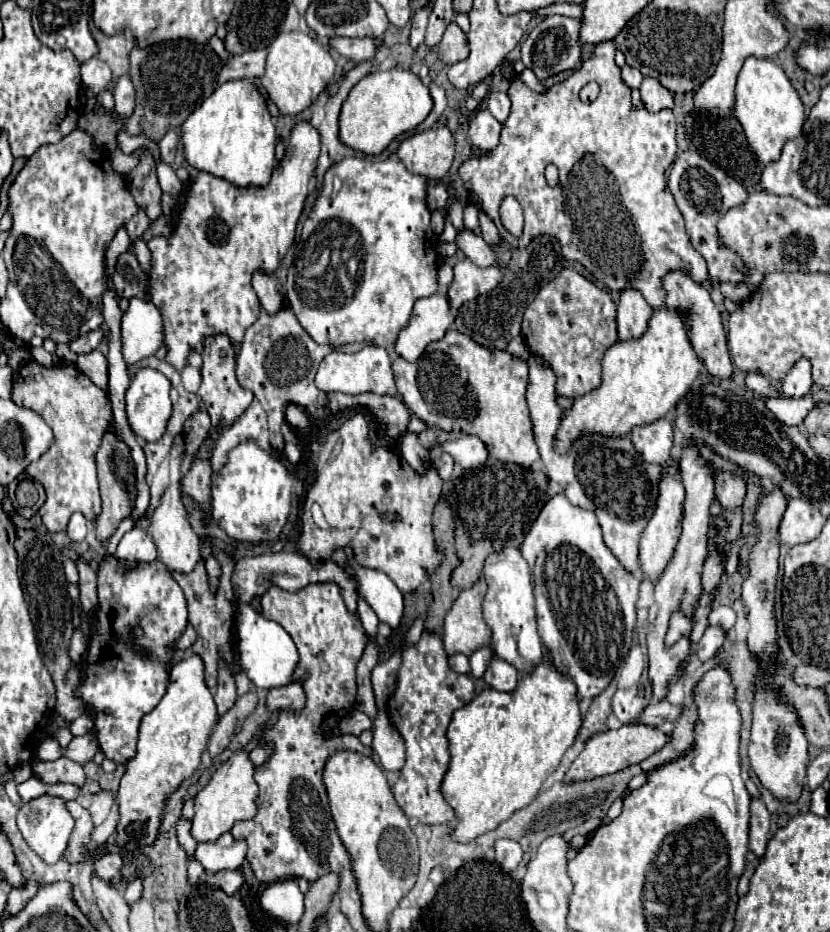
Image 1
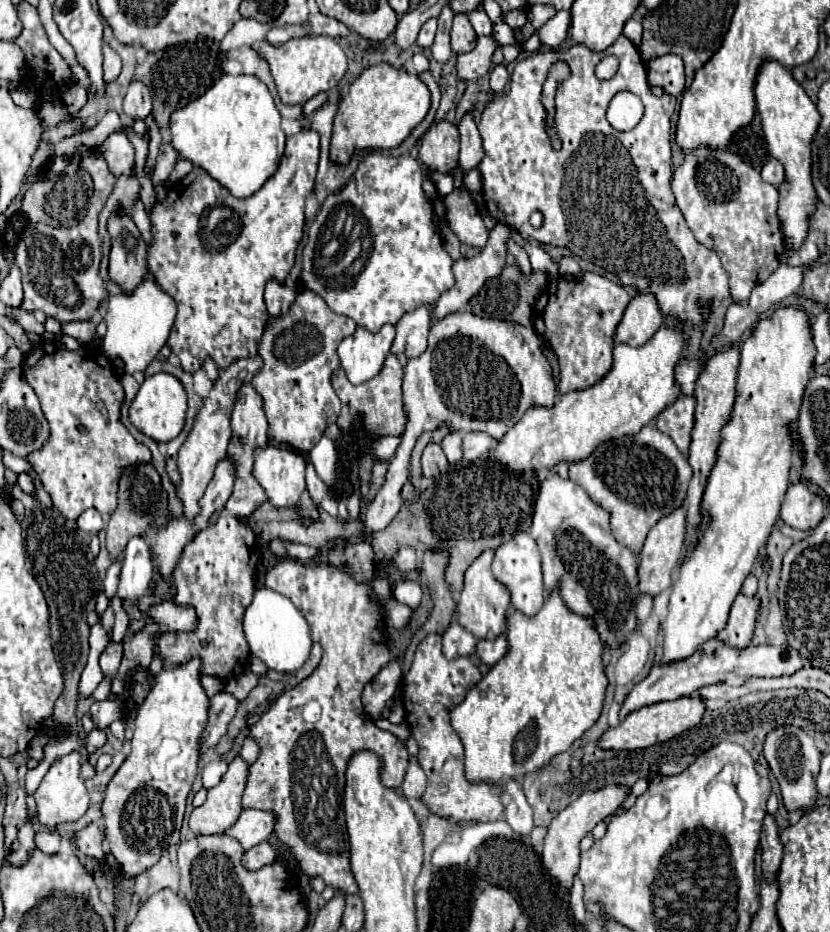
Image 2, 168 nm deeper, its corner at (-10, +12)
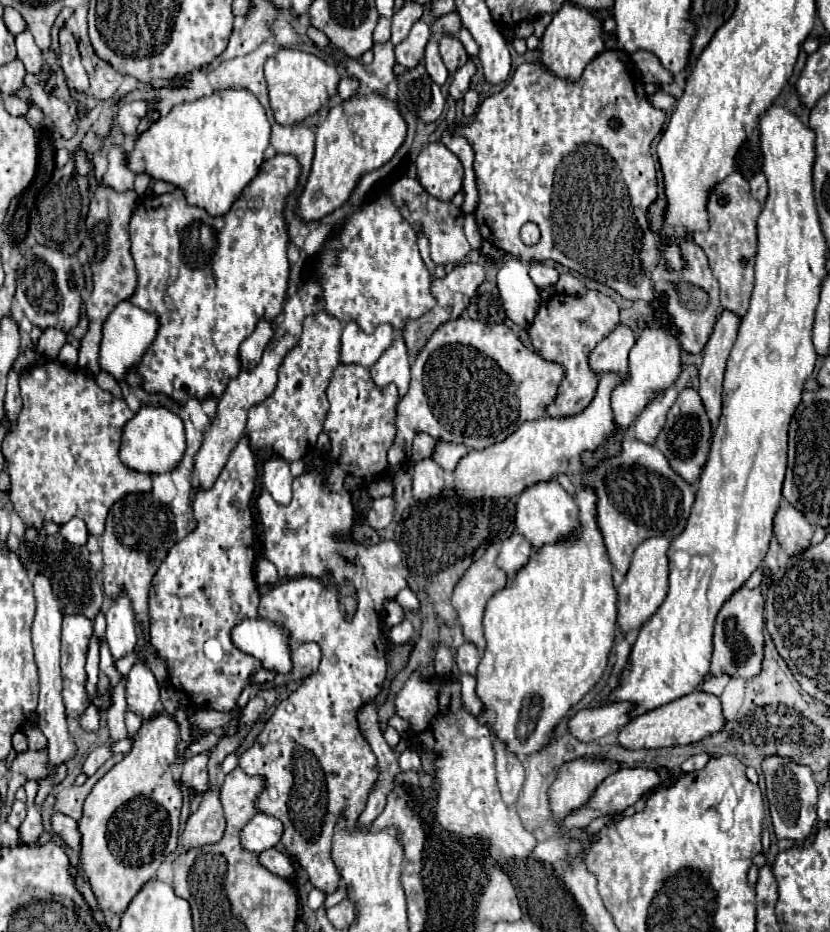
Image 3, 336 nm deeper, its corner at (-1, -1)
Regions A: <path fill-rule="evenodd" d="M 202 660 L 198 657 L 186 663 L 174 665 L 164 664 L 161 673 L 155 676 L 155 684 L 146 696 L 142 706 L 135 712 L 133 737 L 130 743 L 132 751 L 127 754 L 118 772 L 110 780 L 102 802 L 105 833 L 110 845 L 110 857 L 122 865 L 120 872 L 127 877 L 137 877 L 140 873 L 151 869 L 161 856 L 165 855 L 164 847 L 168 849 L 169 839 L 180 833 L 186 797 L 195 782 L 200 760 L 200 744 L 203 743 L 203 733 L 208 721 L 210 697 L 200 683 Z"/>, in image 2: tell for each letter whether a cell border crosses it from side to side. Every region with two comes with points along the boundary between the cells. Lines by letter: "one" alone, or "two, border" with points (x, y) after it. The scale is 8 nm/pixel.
A: one

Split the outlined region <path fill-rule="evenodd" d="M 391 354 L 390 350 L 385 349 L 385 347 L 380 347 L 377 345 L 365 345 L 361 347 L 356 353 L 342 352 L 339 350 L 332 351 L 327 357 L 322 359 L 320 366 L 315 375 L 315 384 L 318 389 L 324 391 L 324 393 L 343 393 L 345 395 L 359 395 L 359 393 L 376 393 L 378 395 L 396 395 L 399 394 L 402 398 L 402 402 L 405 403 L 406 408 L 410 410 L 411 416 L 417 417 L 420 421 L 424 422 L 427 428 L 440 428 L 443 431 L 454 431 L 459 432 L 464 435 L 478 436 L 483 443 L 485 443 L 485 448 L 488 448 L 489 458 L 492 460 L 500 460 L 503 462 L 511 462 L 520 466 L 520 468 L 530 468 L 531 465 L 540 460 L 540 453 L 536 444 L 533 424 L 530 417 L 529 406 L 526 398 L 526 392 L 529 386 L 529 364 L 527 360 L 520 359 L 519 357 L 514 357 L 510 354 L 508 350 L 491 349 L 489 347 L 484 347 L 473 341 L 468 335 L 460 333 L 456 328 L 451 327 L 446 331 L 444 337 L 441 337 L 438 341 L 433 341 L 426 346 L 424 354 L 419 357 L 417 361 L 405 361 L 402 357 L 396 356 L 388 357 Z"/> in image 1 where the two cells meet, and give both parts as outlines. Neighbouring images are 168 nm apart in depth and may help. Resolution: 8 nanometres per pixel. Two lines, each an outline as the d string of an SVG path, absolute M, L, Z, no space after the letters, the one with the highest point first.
M451 327L444 337L428 344L417 361L405 361L396 356L391 369L397 394L410 410L411 416L420 419L427 428L478 436L485 443L485 448L488 448L489 458L515 463L520 468L530 468L536 460L541 459L526 398L530 383L527 360L514 357L508 350L479 345L468 335Z
M365 345L356 353L332 351L322 359L315 375L315 384L324 393L343 393L345 395L359 395L359 393L376 393L378 395L396 395L394 381L393 357L388 357L390 350L377 345Z

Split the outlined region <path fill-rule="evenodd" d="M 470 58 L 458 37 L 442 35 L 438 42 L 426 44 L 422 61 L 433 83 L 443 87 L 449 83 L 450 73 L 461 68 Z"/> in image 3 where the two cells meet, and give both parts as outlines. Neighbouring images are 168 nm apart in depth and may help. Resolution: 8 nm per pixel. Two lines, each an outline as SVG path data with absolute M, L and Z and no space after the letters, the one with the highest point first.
M442 35L438 41L438 47L441 59L449 73L454 73L471 58L458 37Z
M429 41L426 44L422 61L433 83L438 84L440 87L449 83L448 77L450 73L441 59L438 42Z

